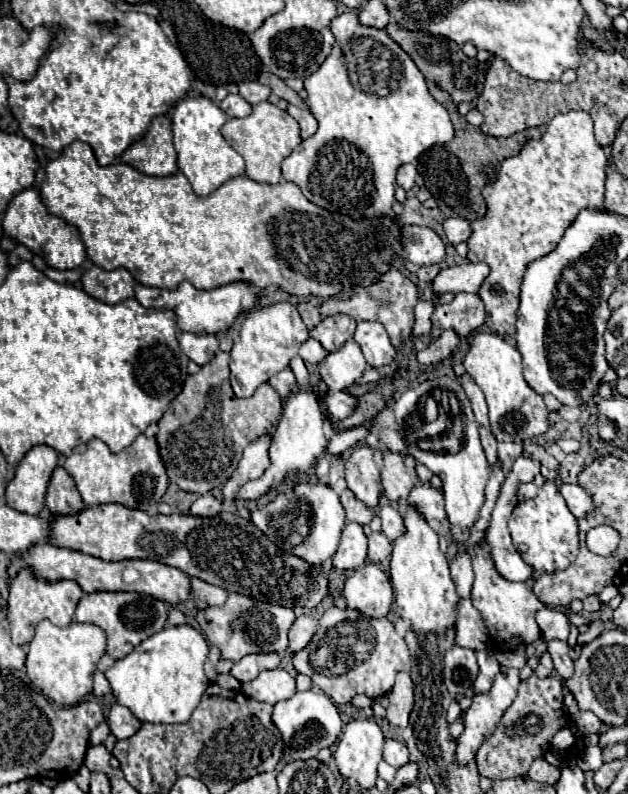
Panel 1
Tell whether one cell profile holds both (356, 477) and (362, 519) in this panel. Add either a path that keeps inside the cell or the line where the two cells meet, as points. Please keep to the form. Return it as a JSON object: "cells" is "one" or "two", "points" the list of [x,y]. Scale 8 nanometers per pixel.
{"cells":"two","points":[[349,489],[353,492],[353,495],[355,495],[355,497],[359,501],[365,503],[365,505],[367,505],[369,509],[372,509],[375,512]]}

